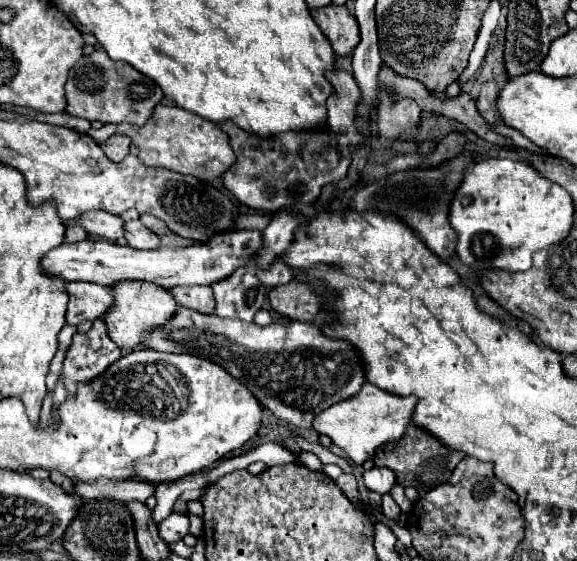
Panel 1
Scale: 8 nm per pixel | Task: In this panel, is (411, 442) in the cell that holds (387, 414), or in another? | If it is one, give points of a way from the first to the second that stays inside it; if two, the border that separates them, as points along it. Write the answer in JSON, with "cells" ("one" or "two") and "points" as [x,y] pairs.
{"cells":"two","points":[[374,459],[377,448],[389,442],[401,440],[409,424],[412,423]]}

